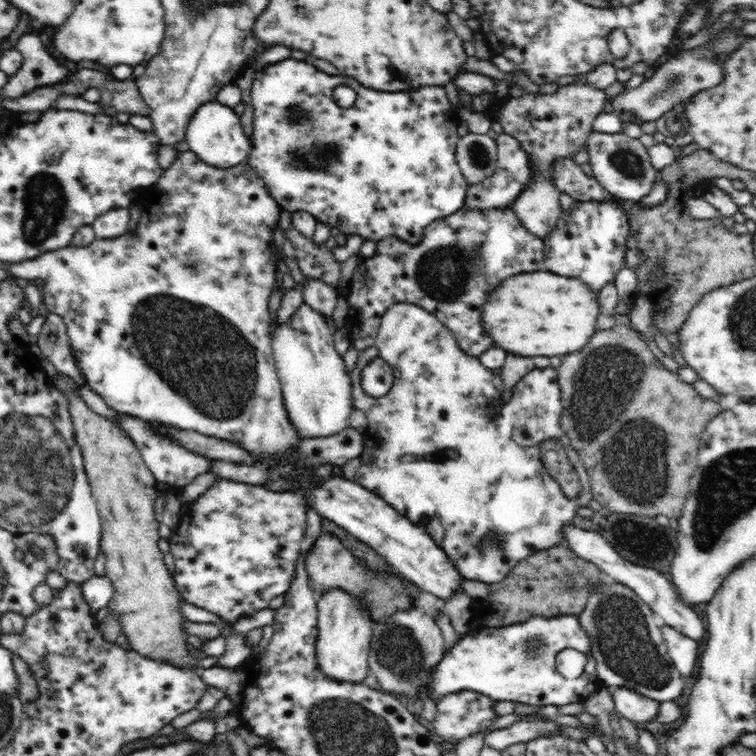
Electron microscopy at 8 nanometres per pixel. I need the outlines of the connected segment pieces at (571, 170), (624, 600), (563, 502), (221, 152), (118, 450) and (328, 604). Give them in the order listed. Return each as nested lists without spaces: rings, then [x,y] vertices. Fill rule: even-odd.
[[[572,155],[560,157],[551,164],[553,174],[551,179],[560,193],[567,194],[580,203],[590,200],[594,202],[613,200],[613,195],[609,194],[594,176],[586,175],[572,158]]]
[[[614,581],[600,583],[576,617],[591,640],[593,668],[606,686],[626,686],[660,704],[681,696],[684,678],[668,654],[661,631],[665,622],[632,589]]]
[[[394,303],[381,318],[381,325],[379,331],[375,336],[376,342],[374,345],[368,348],[359,350],[358,361],[351,370],[351,383],[352,383],[352,403],[356,409],[361,410],[367,418],[368,426],[366,433],[364,434],[364,446],[361,452],[361,464],[358,467],[354,481],[360,486],[367,488],[370,492],[377,494],[382,500],[386,501],[392,508],[396,509],[398,513],[408,517],[408,520],[412,523],[421,526],[426,533],[430,534],[430,537],[436,541],[438,545],[450,559],[452,564],[456,565],[456,569],[460,571],[460,575],[464,579],[468,580],[480,580],[480,582],[488,583],[489,585],[496,584],[503,581],[510,571],[526,557],[531,556],[540,550],[546,550],[552,548],[552,546],[565,545],[564,531],[562,528],[566,524],[574,523],[576,518],[576,510],[582,508],[582,506],[588,506],[590,500],[593,499],[593,492],[590,486],[590,476],[583,465],[578,451],[572,447],[570,442],[567,446],[567,453],[564,446],[560,445],[560,442],[554,441],[554,439],[546,439],[540,443],[540,454],[538,456],[532,456],[532,452],[524,452],[522,446],[518,446],[510,436],[512,436],[512,418],[518,414],[518,410],[538,410],[544,408],[544,412],[548,412],[550,416],[556,416],[561,418],[560,412],[562,412],[561,392],[558,388],[557,370],[553,367],[546,367],[543,369],[534,368],[528,371],[508,392],[504,388],[502,377],[496,374],[496,371],[485,367],[478,358],[470,356],[465,353],[464,350],[458,346],[454,339],[453,333],[440,322],[439,318],[436,318],[435,314],[424,310],[424,307],[416,306],[415,304],[408,303]],[[380,357],[384,361],[388,362],[388,365],[392,367],[394,375],[392,388],[381,397],[372,397],[368,393],[364,392],[361,383],[361,372],[363,368],[374,358]],[[504,399],[500,410],[498,410],[498,416],[492,417],[490,415],[490,406],[496,406],[500,400]],[[488,536],[493,536],[497,540],[497,545],[492,545],[488,541]]]
[[[214,100],[201,104],[197,109],[184,134],[189,150],[196,156],[218,168],[228,168],[240,163],[249,164],[251,141],[242,129],[240,116],[234,109]]]
[[[56,373],[53,376],[54,386],[68,399],[69,413],[72,419],[74,438],[81,448],[85,472],[91,486],[91,493],[96,499],[97,509],[101,518],[102,536],[100,548],[106,557],[105,575],[114,585],[114,597],[108,602],[110,615],[120,619],[122,634],[128,638],[126,645],[130,649],[152,659],[160,659],[180,669],[199,670],[197,660],[192,657],[186,646],[186,634],[181,627],[186,619],[179,611],[181,601],[175,587],[172,574],[164,565],[163,553],[158,549],[159,530],[161,528],[155,515],[154,499],[158,496],[156,478],[147,467],[135,442],[122,433],[118,424],[92,411],[88,403],[80,397],[81,386],[68,375]]]
[[[339,588],[317,597],[316,662],[326,677],[338,683],[363,683],[368,676],[368,650],[375,623],[360,598],[354,598]]]

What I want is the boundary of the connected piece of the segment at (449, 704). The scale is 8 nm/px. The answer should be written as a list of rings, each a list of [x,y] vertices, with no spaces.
[[[461,691],[440,698],[437,701],[438,713],[432,721],[436,734],[457,744],[472,737],[472,734],[484,732],[498,720],[494,702],[490,697],[473,691]]]

